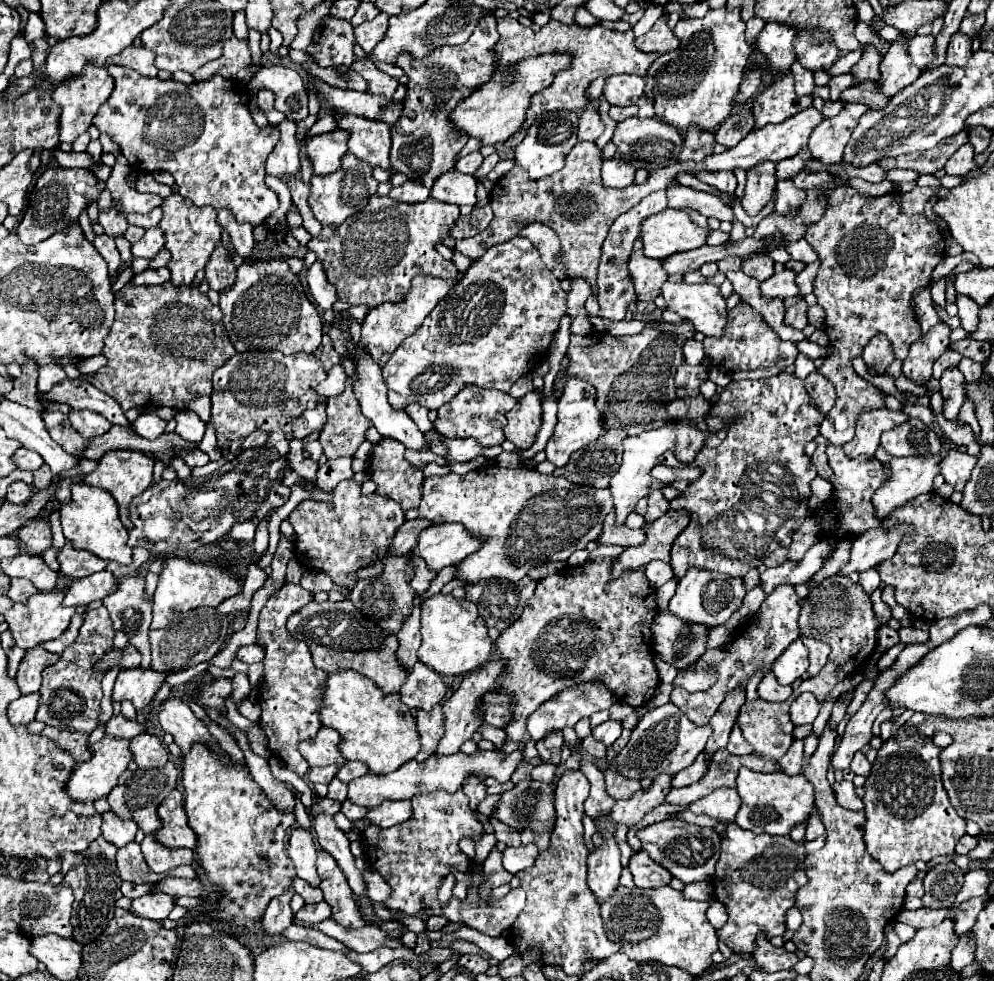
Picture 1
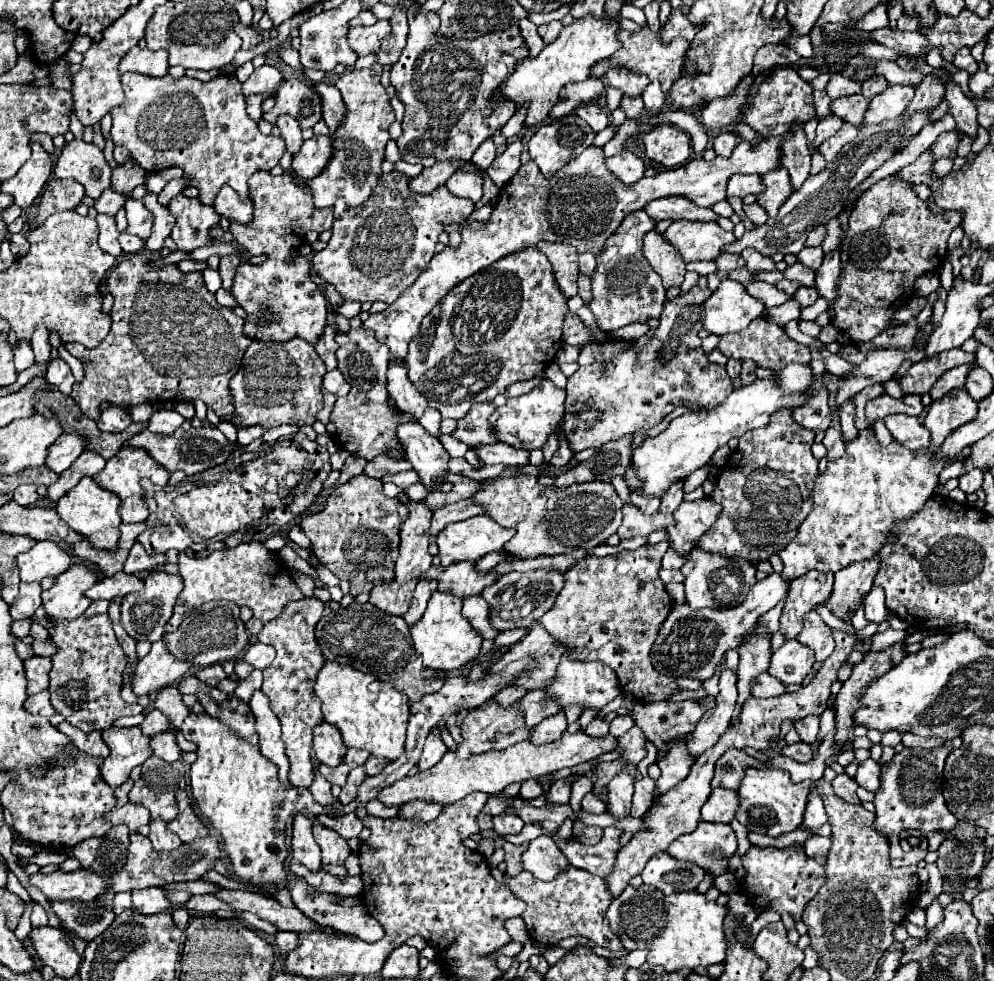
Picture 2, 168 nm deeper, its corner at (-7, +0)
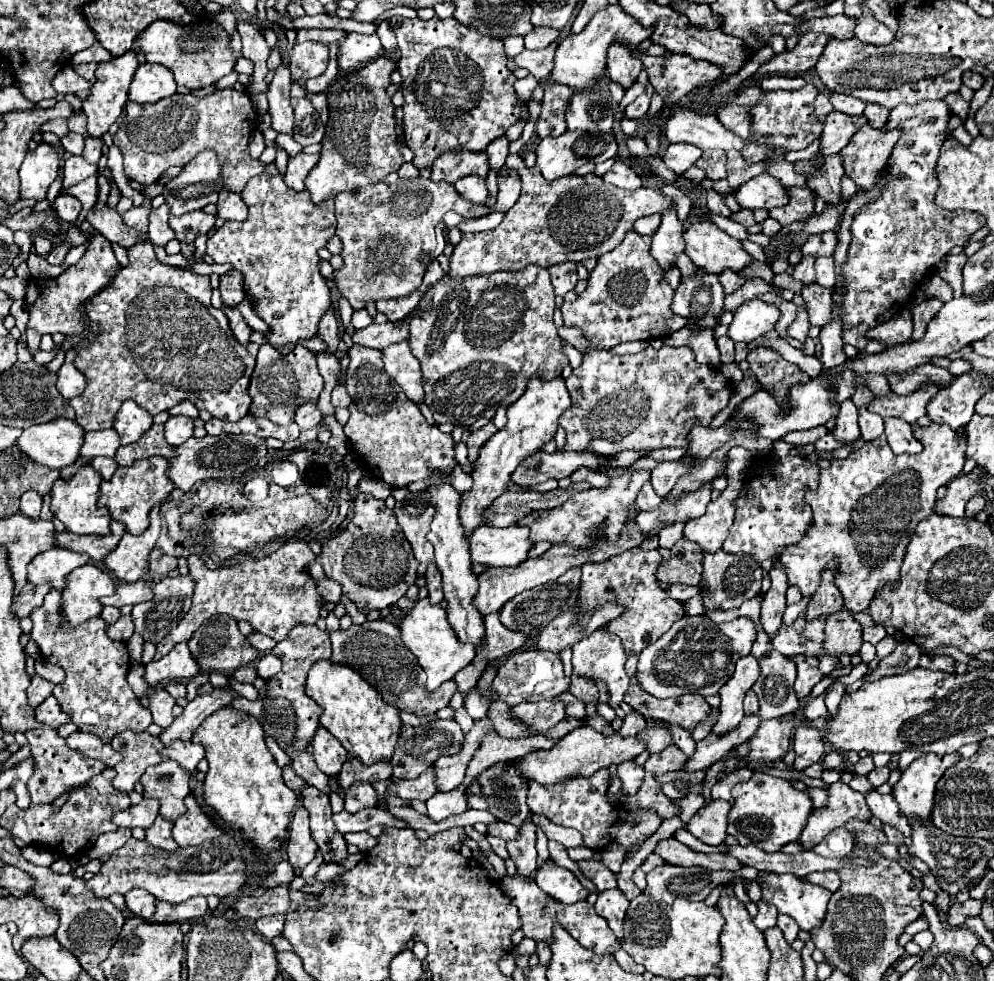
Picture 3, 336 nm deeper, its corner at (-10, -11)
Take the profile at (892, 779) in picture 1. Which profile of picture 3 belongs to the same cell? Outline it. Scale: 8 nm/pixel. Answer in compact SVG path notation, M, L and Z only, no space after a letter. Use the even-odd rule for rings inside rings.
M960 753L952 755L920 755L916 761L910 763L908 769L902 771L900 781L892 789L892 797L900 805L900 811L908 815L910 825L912 823L930 823L930 811L934 803L934 791L938 779L944 775L944 771L960 761Z

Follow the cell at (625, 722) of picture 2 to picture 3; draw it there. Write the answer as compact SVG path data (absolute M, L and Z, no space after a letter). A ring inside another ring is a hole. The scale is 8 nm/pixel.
M634 711L634 713L628 713L624 717L624 725L620 729L620 735L632 737L632 735L638 735L640 731L644 731L644 727L646 727L646 717Z

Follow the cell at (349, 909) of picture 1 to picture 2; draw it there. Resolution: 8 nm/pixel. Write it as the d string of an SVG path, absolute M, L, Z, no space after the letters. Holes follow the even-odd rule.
M317 820L313 822L313 836L321 848L321 860L323 860L323 870L327 874L337 876L339 880L347 878L345 870L345 858L351 854L347 840L341 838L335 830L321 826Z

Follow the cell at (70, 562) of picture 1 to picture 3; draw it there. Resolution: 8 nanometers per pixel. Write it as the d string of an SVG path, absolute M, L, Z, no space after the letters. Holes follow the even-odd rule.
M162 503L152 507L150 527L142 535L124 533L116 551L112 551L112 555L108 555L108 559L104 559L106 567L122 583L134 583L148 571L148 557L160 535L160 505Z

